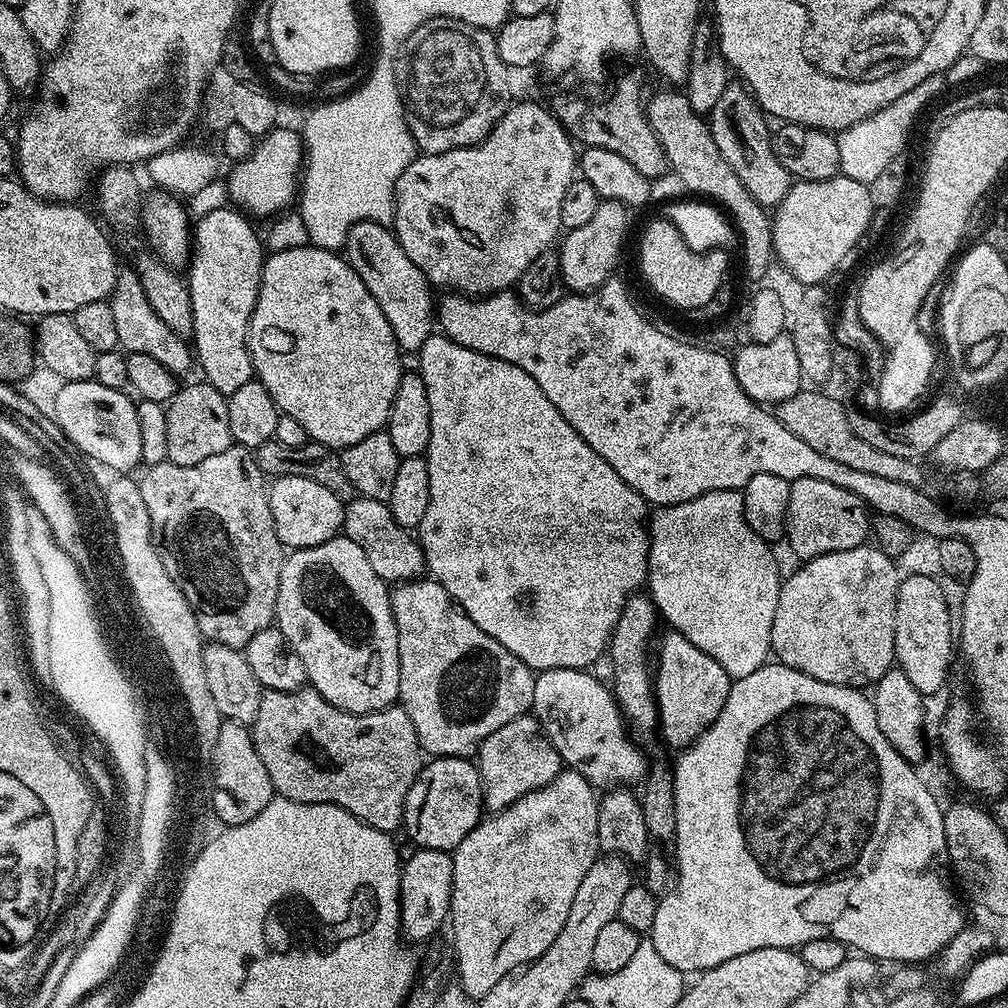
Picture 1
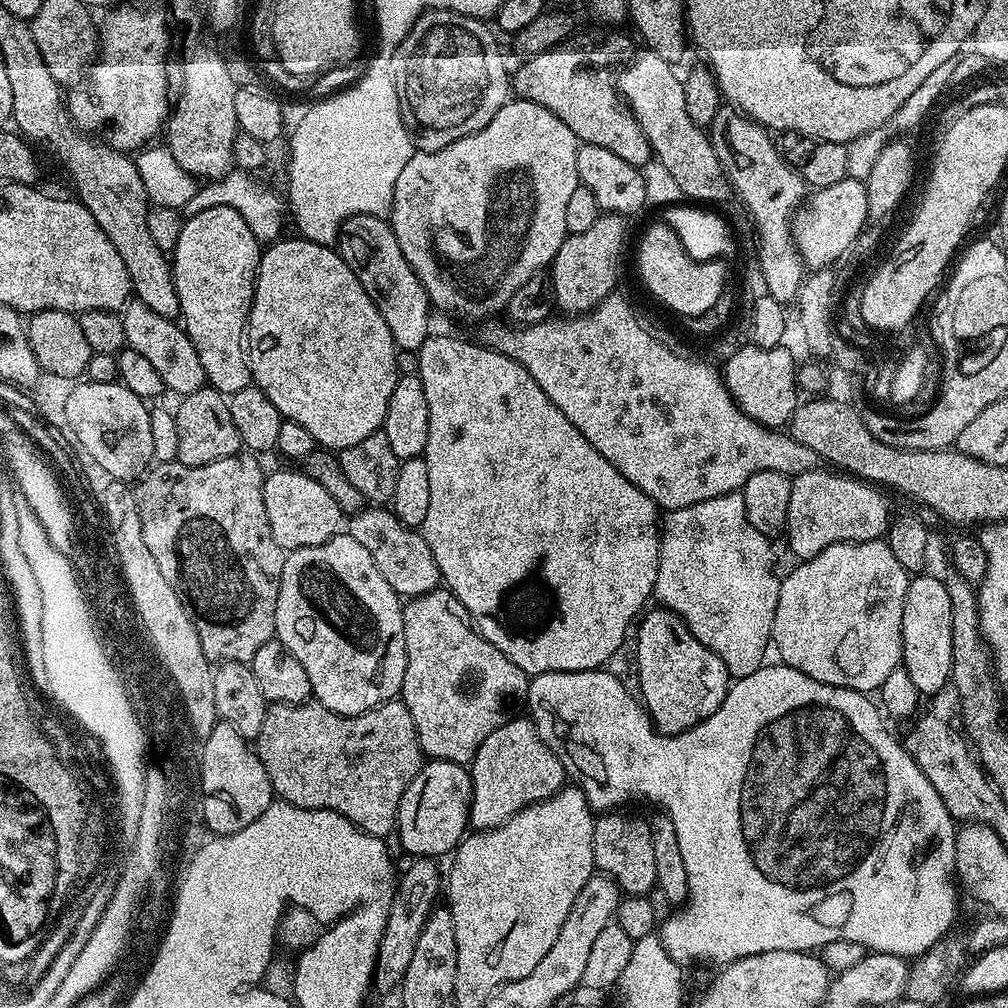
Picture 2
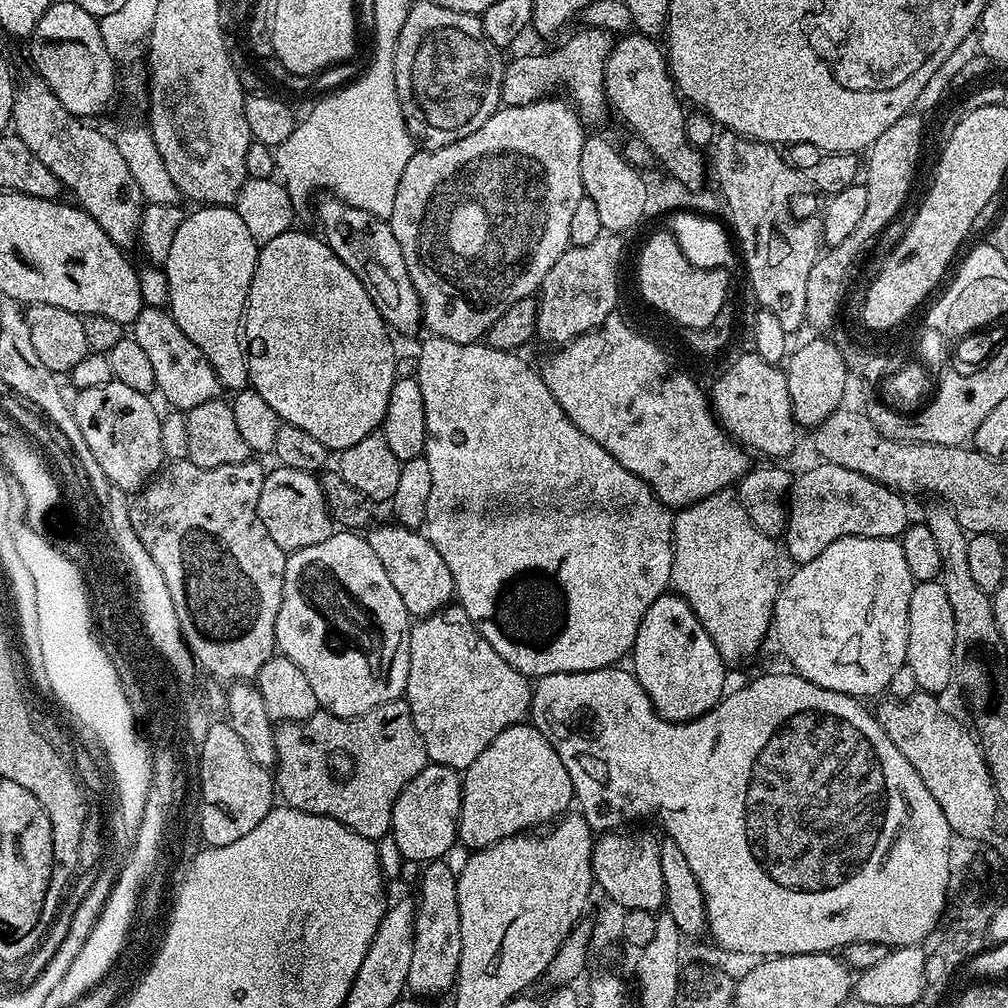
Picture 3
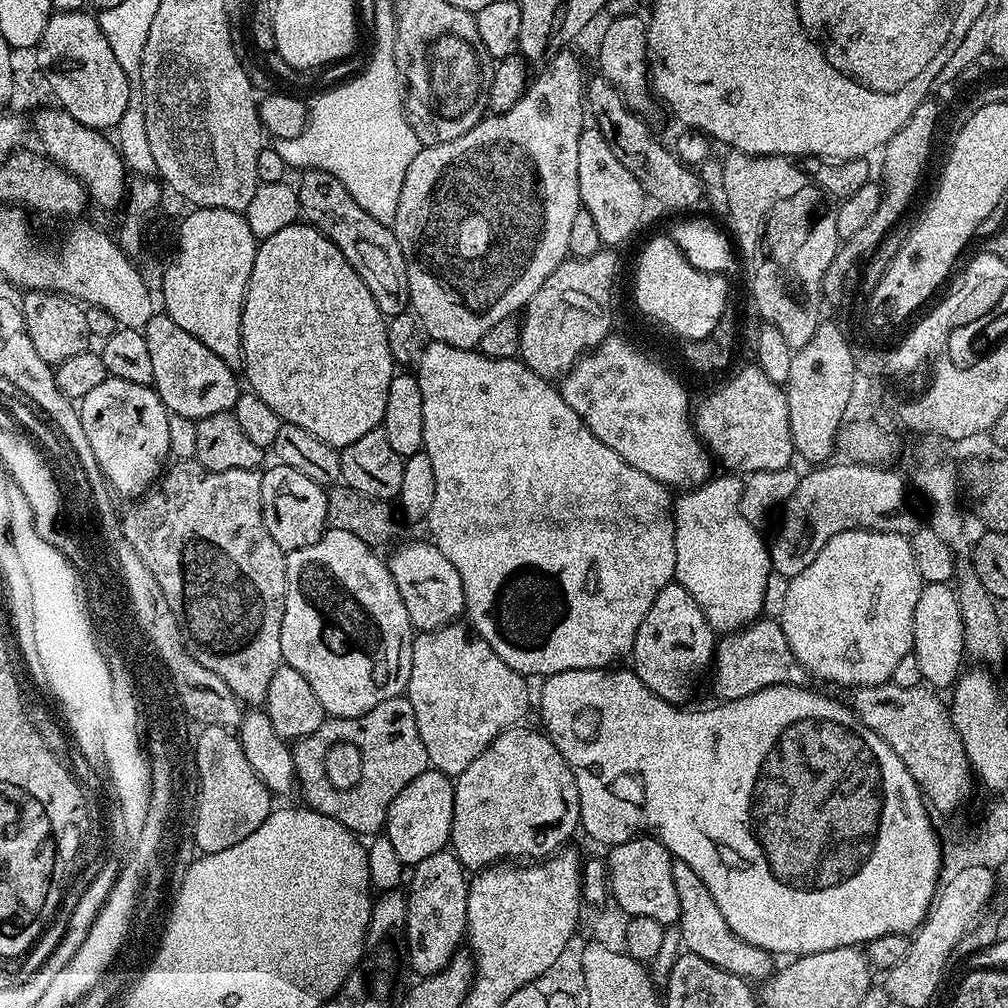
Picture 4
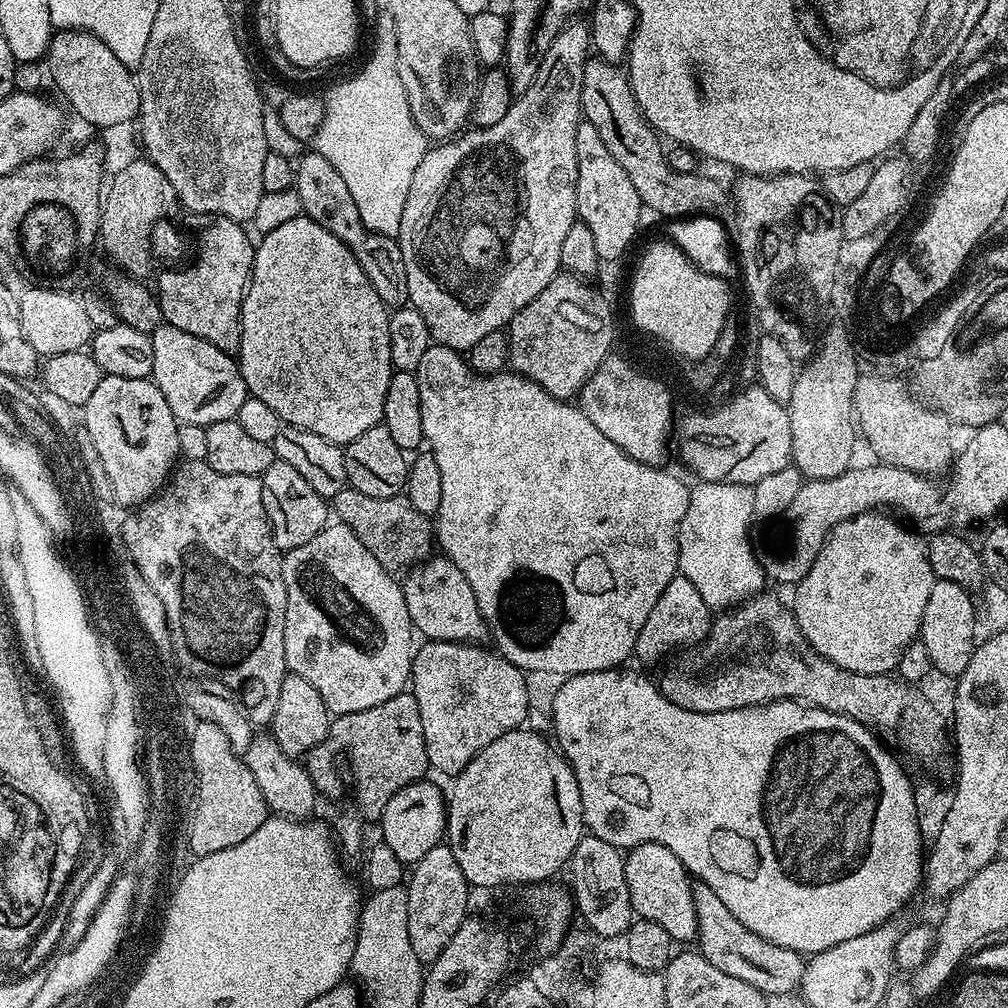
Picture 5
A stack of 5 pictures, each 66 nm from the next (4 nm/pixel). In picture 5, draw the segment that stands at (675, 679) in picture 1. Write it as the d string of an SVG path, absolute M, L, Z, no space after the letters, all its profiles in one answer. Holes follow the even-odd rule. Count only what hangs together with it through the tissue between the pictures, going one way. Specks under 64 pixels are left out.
M677 574L670 582L670 586L662 590L658 603L654 606L654 610L650 610L642 630L638 630L635 659L640 659L644 664L659 665L677 650L707 640L713 619L713 609L708 608L706 602L702 602L702 594L698 594L698 589L691 584L690 578Z

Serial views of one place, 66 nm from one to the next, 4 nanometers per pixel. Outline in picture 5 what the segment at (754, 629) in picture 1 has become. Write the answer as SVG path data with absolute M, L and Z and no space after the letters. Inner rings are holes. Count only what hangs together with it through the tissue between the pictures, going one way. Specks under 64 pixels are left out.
M700 482L695 486L688 493L686 514L680 523L679 575L690 578L708 608L731 610L752 599L766 584L764 565L748 537L748 527L754 524L754 490L750 484L726 482Z

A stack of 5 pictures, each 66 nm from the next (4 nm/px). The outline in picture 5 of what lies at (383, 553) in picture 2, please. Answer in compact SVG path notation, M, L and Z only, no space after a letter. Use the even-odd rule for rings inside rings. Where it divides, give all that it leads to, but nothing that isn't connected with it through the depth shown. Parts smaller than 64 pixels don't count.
M436 554L427 562L409 571L403 577L402 587L406 598L406 610L410 610L410 622L417 633L424 635L425 641L445 640L459 644L480 644L489 639L488 627L478 610L478 598L474 598L474 590L470 590L470 582L466 582L466 574L454 566L454 562L443 554Z

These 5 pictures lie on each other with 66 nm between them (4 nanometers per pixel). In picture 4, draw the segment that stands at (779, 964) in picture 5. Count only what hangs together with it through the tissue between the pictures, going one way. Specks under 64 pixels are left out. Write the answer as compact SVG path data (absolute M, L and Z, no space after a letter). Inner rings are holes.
M673 859L672 873L674 887L678 889L678 906L680 907L678 931L681 945L687 951L698 954L698 958L706 958L706 962L730 974L738 974L743 980L749 982L767 980L774 971L773 953L762 950L758 946L750 946L750 942L732 933L730 926L726 926L726 918L722 918L722 910L718 910L718 902L714 902L714 894L706 890L706 882L702 882L702 878L698 878L698 874L694 874L694 870L686 866L686 862Z

